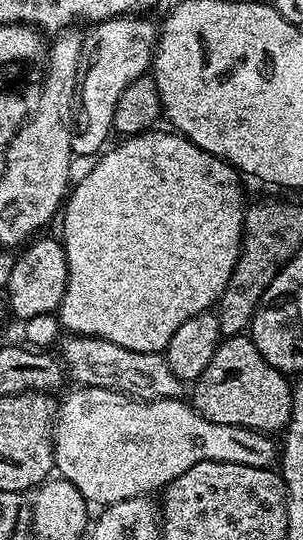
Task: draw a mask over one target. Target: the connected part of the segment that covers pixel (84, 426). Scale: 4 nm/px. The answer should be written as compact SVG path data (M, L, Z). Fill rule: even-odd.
M98 386L78 387L60 401L53 424L53 460L56 473L65 478L85 500L104 508L120 500L135 499L160 491L201 462L247 464L249 467L270 467L277 456L274 439L260 431L242 426L215 424L194 410L182 399L159 401L131 399L117 390Z

